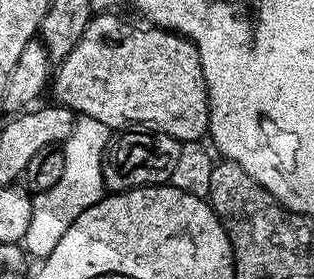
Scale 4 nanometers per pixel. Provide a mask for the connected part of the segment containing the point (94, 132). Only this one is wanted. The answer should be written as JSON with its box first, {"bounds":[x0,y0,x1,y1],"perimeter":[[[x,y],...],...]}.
{"bounds":[23,116,111,259],"perimeter":[[[78,116],[73,123],[73,130],[63,143],[63,173],[53,187],[36,194],[31,207],[31,223],[27,226],[27,235],[23,248],[30,258],[44,259],[51,251],[55,251],[55,243],[63,239],[65,229],[71,227],[75,219],[87,207],[99,203],[106,196],[107,190],[103,183],[103,159],[105,149],[109,146],[111,131],[99,119]]]}

